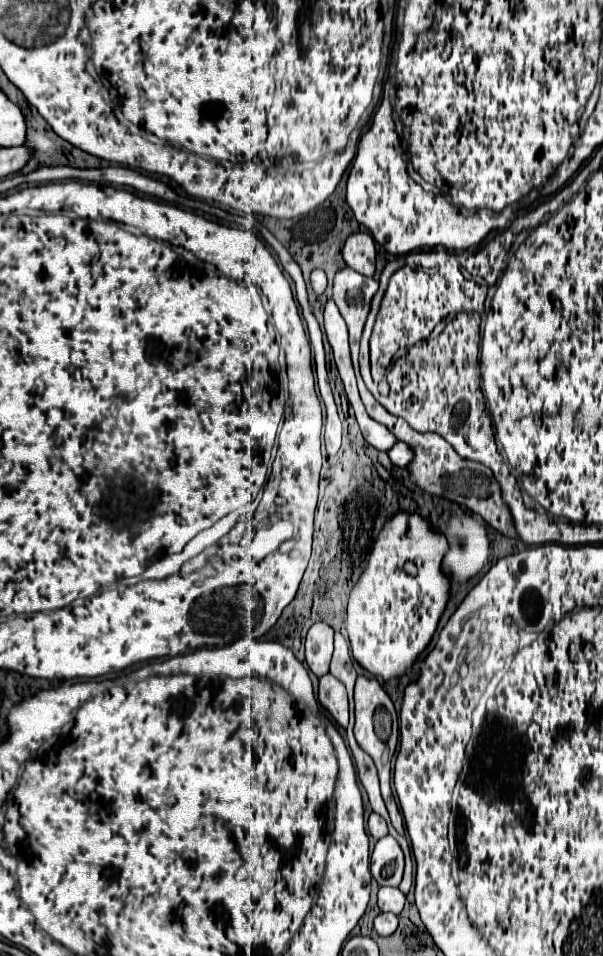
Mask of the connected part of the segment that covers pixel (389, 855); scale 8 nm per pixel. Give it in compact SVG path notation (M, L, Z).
M384 836L372 850L372 878L378 886L398 886L404 870L404 854L392 836Z

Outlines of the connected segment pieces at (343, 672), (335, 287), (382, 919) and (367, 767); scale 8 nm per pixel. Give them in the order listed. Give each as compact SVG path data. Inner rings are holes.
M336 632L334 636L334 658L332 658L332 666L330 666L330 674L336 676L338 680L344 682L348 694L354 688L354 680L356 680L356 672L358 675L368 675L368 672L362 668L356 661L352 664L352 654L350 654L350 644L348 640ZM354 667L356 670L354 670Z
M340 268L334 276L332 284L332 300L336 302L342 318L348 324L350 344L352 344L352 360L358 360L358 342L360 334L370 310L370 300L378 290L378 282L374 278L362 276L352 268Z
M378 914L374 918L374 930L378 936L390 936L398 928L398 916L396 914Z
M350 742L350 750L352 750L352 756L354 756L354 762L356 762L356 770L358 770L358 778L368 794L368 800L370 800L370 806L376 814L380 816L388 816L386 812L386 806L382 802L382 796L380 796L380 788L378 788L378 774L376 774L376 768L374 768L374 762L372 758L360 750L354 742Z

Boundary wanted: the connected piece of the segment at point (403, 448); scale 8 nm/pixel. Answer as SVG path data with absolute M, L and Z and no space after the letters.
M396 442L396 444L388 450L388 458L390 458L390 462L392 462L394 466L404 468L404 466L406 466L406 462L410 462L412 454L410 454L410 448L408 448L406 444Z

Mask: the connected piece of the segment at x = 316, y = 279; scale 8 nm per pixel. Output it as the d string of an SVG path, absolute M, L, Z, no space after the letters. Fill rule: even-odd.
M314 270L310 274L310 286L316 294L322 294L326 290L326 284L328 284L328 280L326 280L326 274L322 270Z

